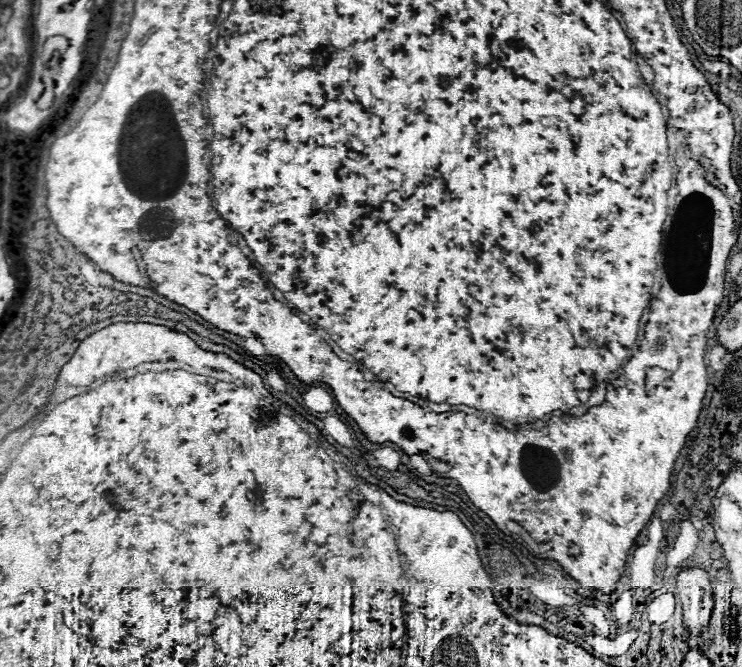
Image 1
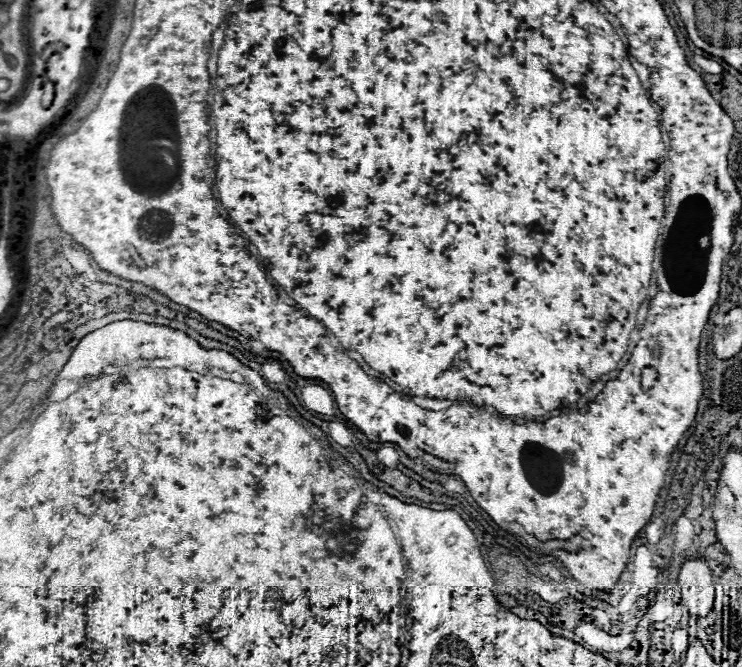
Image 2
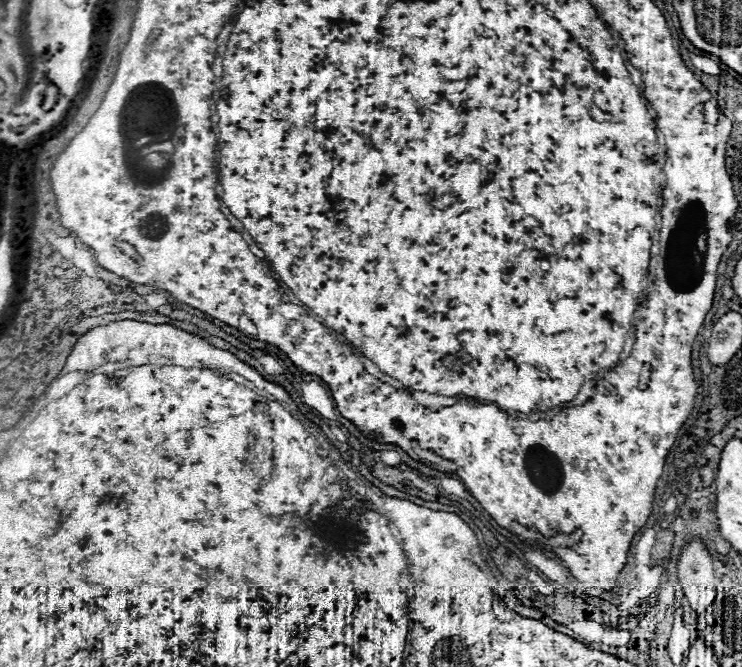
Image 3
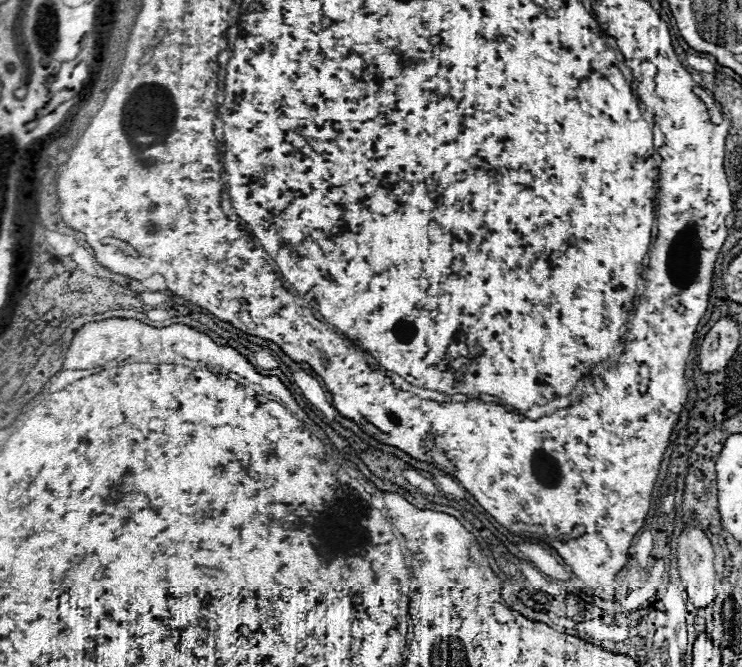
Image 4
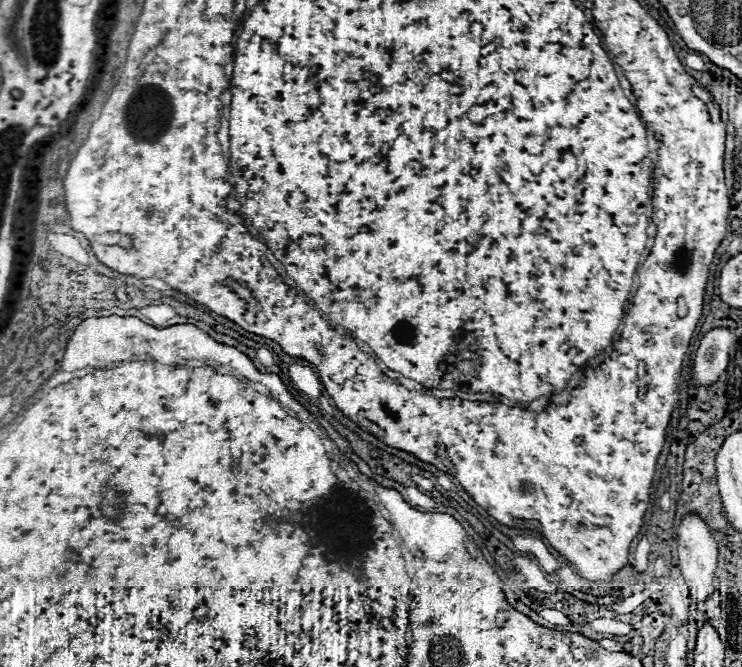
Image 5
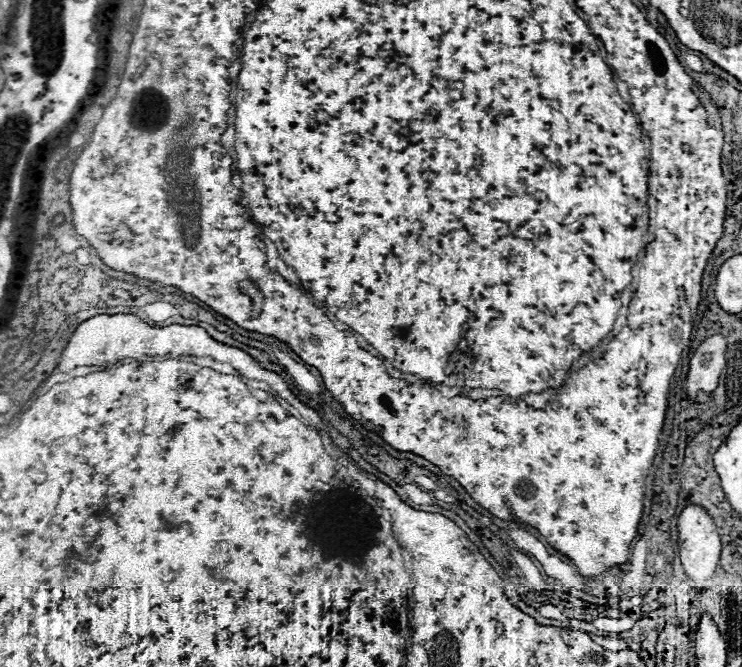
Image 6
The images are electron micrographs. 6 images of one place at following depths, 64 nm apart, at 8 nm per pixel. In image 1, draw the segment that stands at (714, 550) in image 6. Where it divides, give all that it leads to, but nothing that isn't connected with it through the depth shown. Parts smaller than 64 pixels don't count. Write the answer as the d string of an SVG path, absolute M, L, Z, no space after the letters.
M702 568L682 570L676 578L676 592L684 608L684 628L690 636L702 634L714 608L708 574Z

